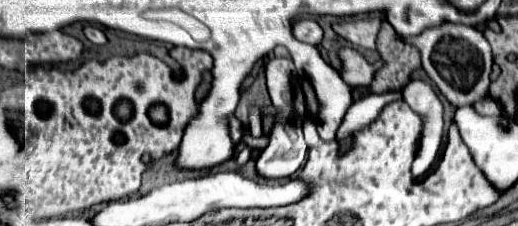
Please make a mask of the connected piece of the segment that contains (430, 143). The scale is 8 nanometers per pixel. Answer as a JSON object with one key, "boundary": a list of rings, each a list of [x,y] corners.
{"boundary":[[[411,79],[402,90],[403,100],[421,117],[423,135],[415,153],[411,172],[414,178],[421,178],[429,171],[439,153],[443,139],[443,103],[435,89],[423,79]]]}

